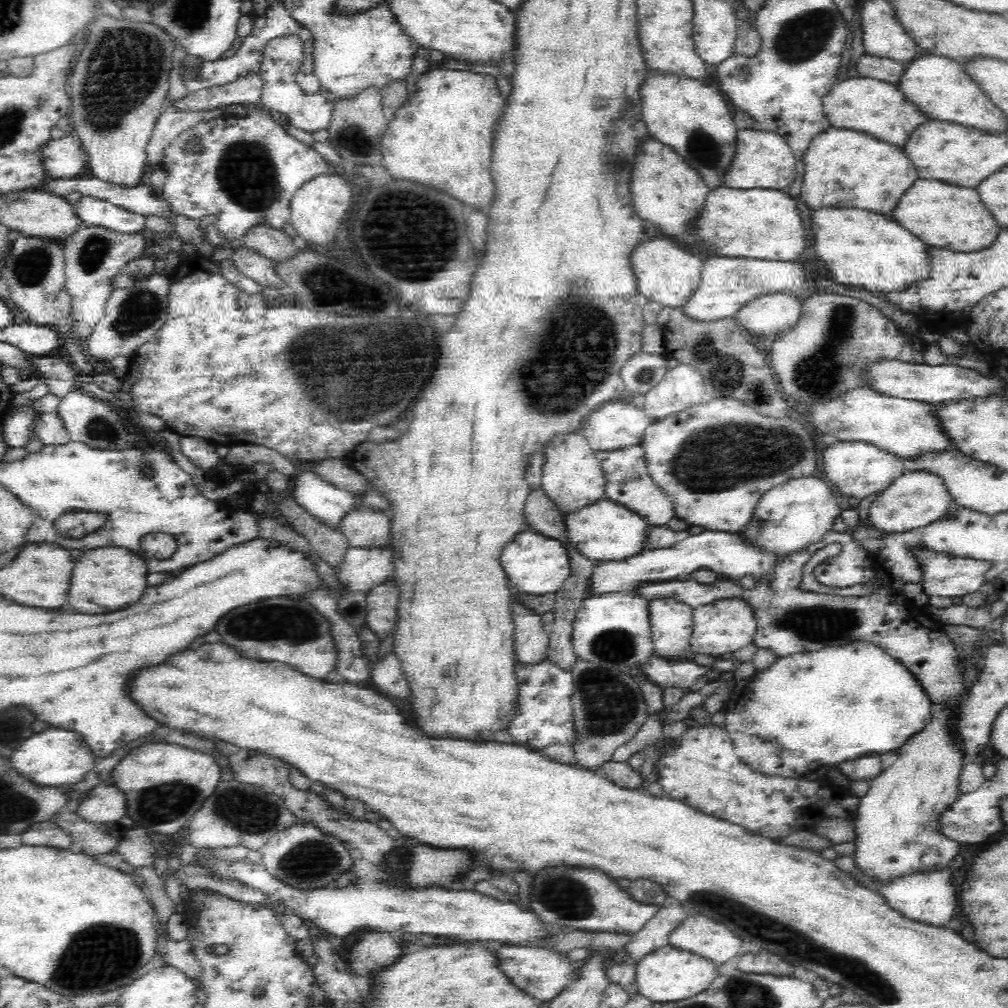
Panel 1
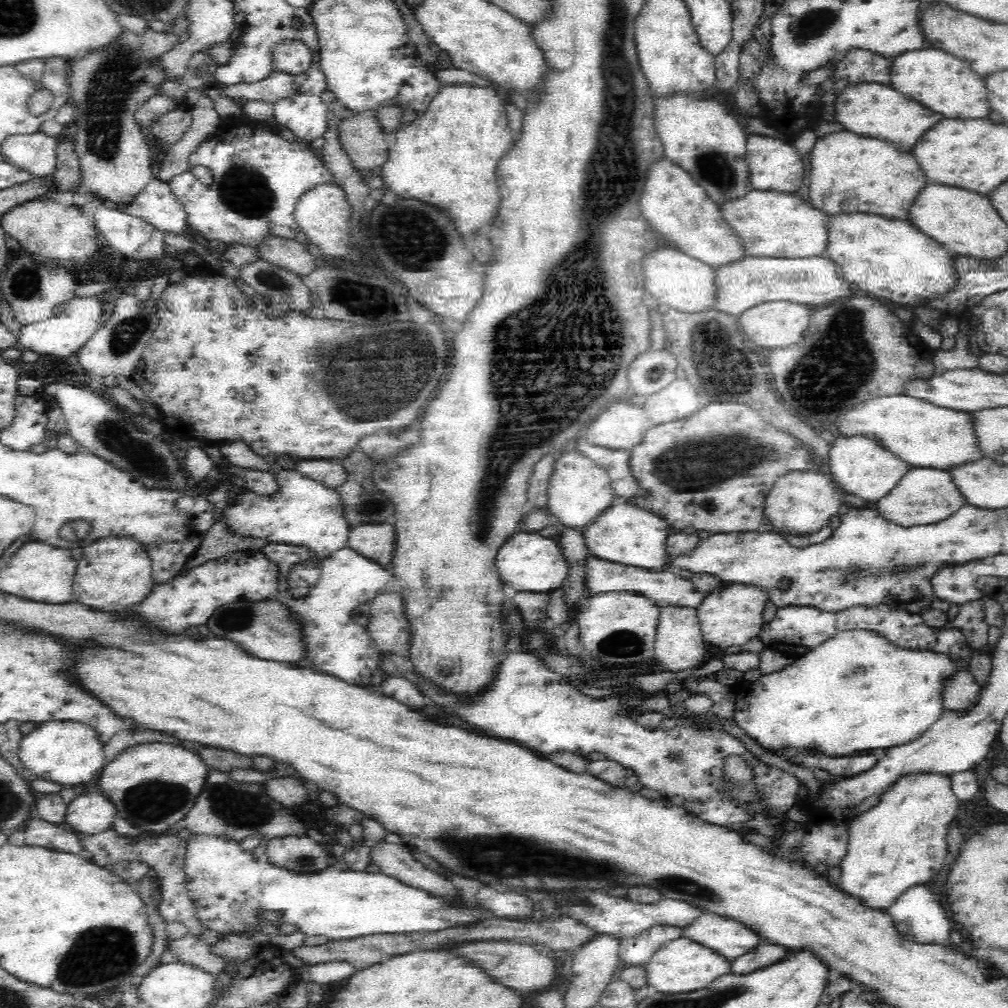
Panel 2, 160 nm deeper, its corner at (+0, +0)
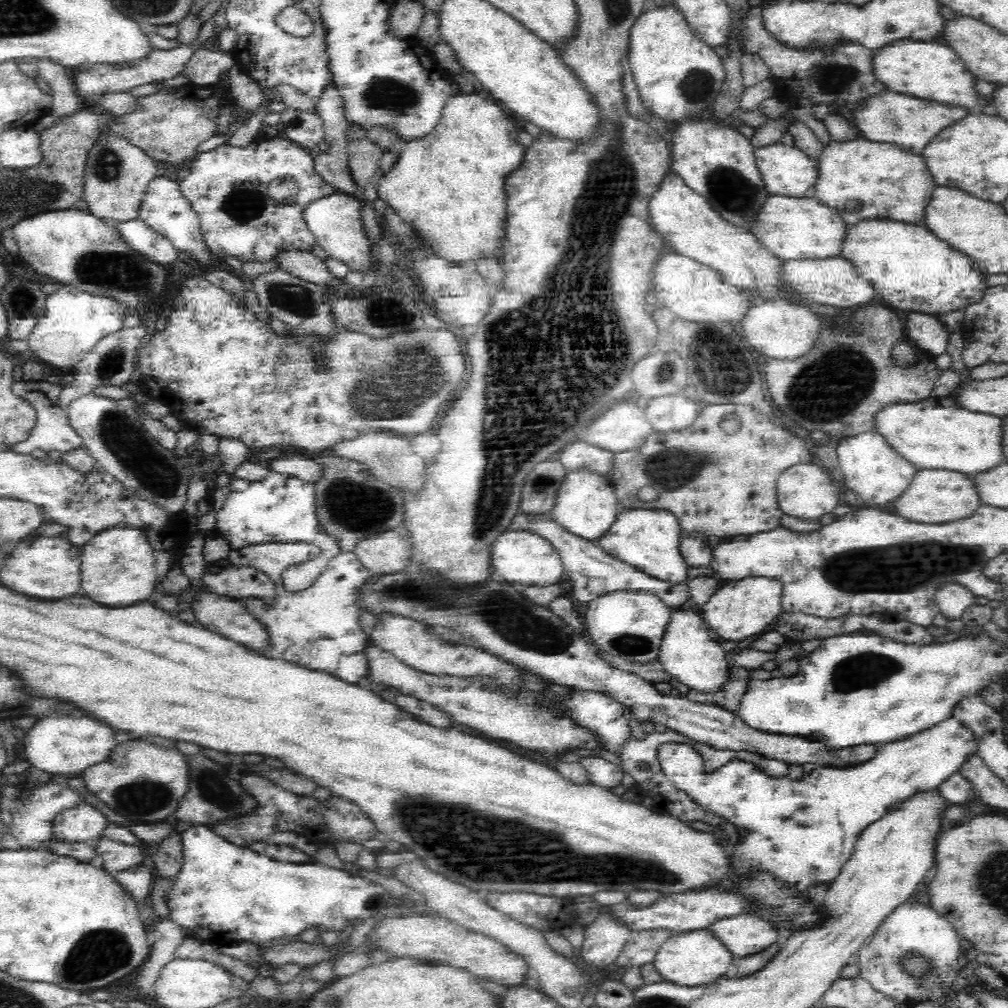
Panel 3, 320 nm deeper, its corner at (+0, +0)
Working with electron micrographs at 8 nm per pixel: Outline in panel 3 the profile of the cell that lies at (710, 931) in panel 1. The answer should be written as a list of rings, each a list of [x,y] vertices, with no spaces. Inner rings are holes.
[[[754,912],[716,919],[705,929],[730,951],[735,960],[756,954],[778,940],[777,924],[769,924]]]

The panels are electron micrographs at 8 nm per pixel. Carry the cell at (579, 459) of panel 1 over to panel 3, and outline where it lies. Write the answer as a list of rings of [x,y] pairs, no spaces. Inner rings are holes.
[[[576,469],[567,471],[563,476],[555,494],[554,506],[548,515],[567,532],[586,541],[595,541],[604,532],[608,532],[608,528],[614,524],[619,511],[617,496],[608,475]]]

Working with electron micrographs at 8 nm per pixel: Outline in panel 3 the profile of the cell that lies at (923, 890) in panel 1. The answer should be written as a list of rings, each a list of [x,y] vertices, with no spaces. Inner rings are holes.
[[[903,902],[899,904],[878,927],[872,938],[860,948],[855,955],[860,974],[867,980],[874,990],[894,998],[899,1004],[918,1005],[924,1000],[936,1000],[940,992],[934,989],[926,991],[914,989],[914,983],[910,977],[905,976],[899,968],[899,960],[906,951],[918,951],[926,955],[932,963],[938,967],[938,975],[949,981],[959,976],[958,965],[958,933],[953,924],[948,922],[932,905],[925,905],[920,902]]]

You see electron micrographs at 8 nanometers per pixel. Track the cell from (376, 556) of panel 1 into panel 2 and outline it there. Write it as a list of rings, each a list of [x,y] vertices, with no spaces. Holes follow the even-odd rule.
[[[269,543],[262,550],[278,563],[280,582],[275,600],[286,603],[294,615],[304,621],[304,633],[309,642],[309,666],[344,682],[366,686],[372,673],[379,667],[383,654],[375,647],[367,629],[353,622],[350,611],[360,603],[370,602],[390,582],[393,577],[390,568],[366,558],[366,555],[360,555],[352,548],[342,548],[319,559],[319,583],[311,587],[303,597],[294,597],[288,591],[291,571],[298,564],[318,559],[315,553],[306,547],[283,543]]]

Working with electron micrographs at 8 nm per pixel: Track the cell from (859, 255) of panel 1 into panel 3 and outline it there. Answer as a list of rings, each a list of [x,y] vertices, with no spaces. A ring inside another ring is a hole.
[[[862,219],[856,224],[846,224],[845,230],[846,234],[843,234],[841,242],[841,256],[850,261],[854,272],[871,286],[875,296],[880,296],[896,310],[932,316],[944,315],[978,302],[986,290],[981,282],[981,271],[974,260],[934,236],[923,224],[914,226],[890,219]]]

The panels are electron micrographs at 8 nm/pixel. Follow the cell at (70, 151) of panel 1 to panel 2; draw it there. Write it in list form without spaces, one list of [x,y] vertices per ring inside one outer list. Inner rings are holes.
[[[42,131],[10,136],[1,153],[6,163],[30,172],[33,178],[53,176],[59,170],[58,138]]]

